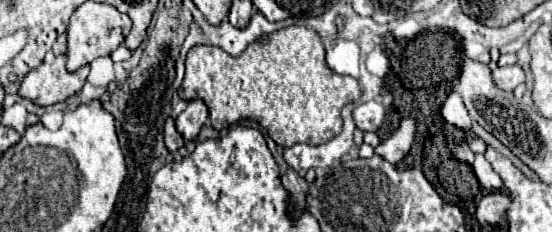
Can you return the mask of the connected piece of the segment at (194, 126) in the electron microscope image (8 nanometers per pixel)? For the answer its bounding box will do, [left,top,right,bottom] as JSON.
[175,99,209,139]

